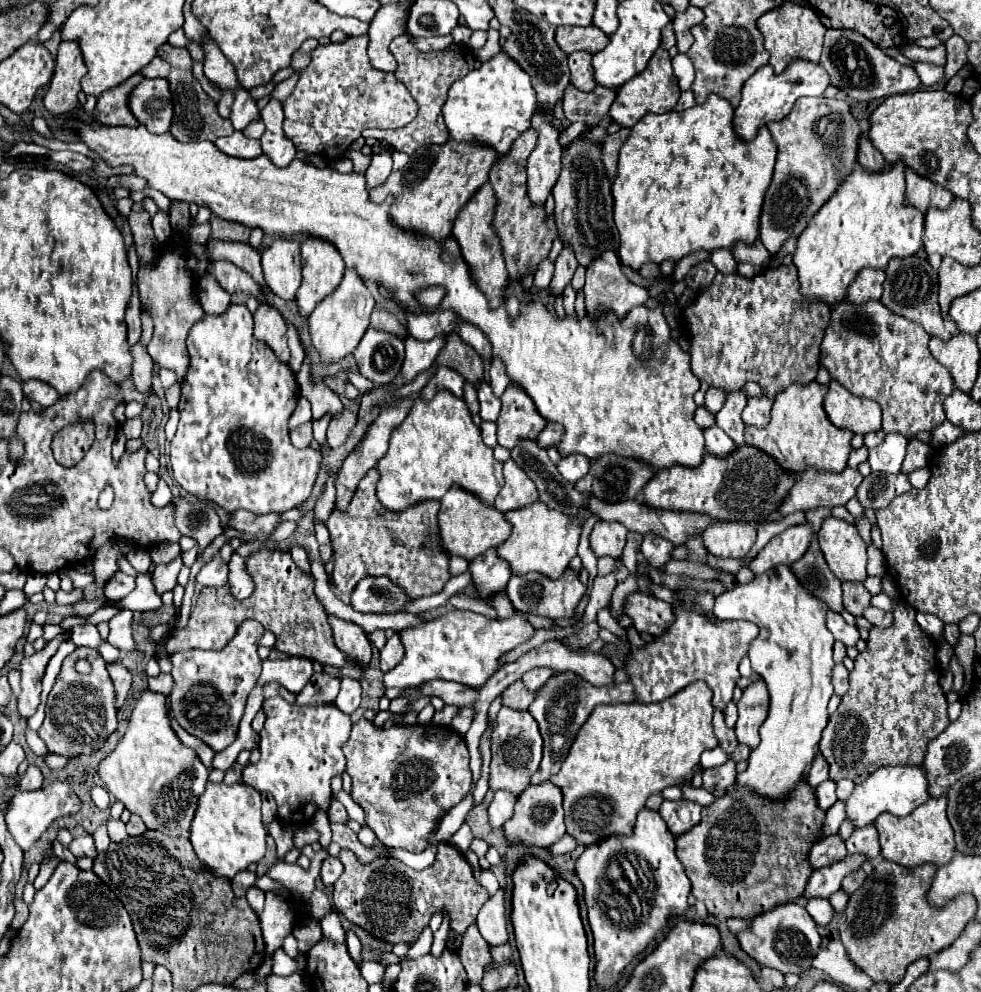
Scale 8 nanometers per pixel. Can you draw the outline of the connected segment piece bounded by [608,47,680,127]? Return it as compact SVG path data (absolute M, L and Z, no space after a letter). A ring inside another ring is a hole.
M658 47L658 51L650 59L646 71L642 71L642 75L636 75L634 79L630 79L630 83L624 83L622 89L618 89L618 97L612 103L608 115L612 117L614 123L618 123L622 127L634 127L648 113L668 113L668 111L672 111L678 103L678 97L680 97L680 87L674 79L668 51Z

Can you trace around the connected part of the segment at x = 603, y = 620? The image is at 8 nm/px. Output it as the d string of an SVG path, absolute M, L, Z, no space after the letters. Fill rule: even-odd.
M604 607L604 609L600 609L598 611L598 625L600 627L608 627L614 635L620 635L620 637L626 637L626 631L616 623L616 619L612 619L612 615L610 615L610 611L608 611L608 607Z

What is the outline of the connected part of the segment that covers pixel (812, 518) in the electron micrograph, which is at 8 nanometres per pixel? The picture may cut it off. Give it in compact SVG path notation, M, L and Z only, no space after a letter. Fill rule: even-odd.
M818 507L818 509L808 511L808 513L806 513L806 519L808 519L808 523L814 527L814 531L818 531L822 519L828 517L828 515L830 515L830 509L828 509L828 507Z

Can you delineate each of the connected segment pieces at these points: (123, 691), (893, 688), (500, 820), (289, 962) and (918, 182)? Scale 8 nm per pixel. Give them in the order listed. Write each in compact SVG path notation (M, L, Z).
M120 661L110 663L108 673L110 673L110 679L114 681L114 687L116 687L116 703L118 703L118 707L122 707L122 703L124 703L124 699L128 695L130 683L132 683L132 675Z
M900 601L894 607L894 623L890 627L872 627L868 647L854 659L850 691L842 697L842 703L830 717L820 741L820 751L830 765L830 779L856 779L882 765L922 763L928 743L948 727L948 701L940 687L940 665L936 661L938 643L922 631L916 613L914 607Z
M496 791L494 799L488 807L488 819L490 819L490 827L492 829L502 829L504 821L512 815L512 807L514 807L514 795L508 791Z
M278 949L274 955L274 965L272 965L272 973L276 975L290 975L290 973L304 973L306 969L306 955L298 953L298 959L290 959L284 949Z
M906 169L906 197L920 211L926 211L928 207L946 209L954 199L954 195L946 191L946 187L938 187L930 179L918 175L914 169Z

